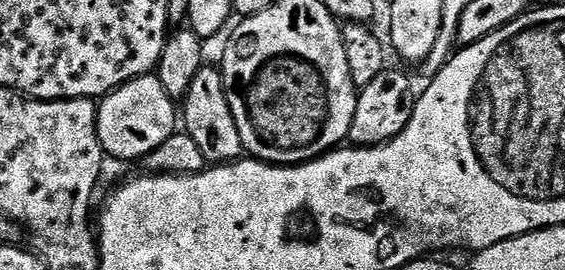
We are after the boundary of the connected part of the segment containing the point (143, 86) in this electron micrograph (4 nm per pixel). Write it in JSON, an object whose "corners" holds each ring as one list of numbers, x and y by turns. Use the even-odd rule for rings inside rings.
{"corners":[[157,74,141,75,139,79,130,79,126,83,121,83,114,91,105,96,96,107,96,124,98,128,98,144,102,146,103,152,114,159,138,159,145,160,157,147,164,145,176,134,174,127,174,107,175,102,171,99,160,85]]}

